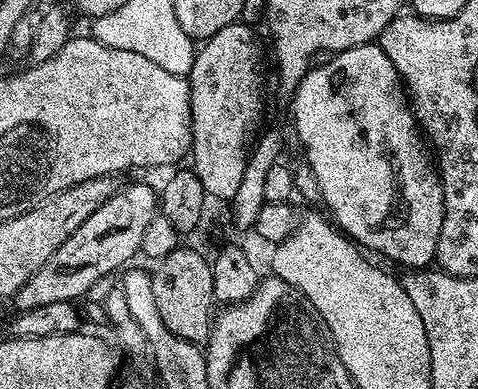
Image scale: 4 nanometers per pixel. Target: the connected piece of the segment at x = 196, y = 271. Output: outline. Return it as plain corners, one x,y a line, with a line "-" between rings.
179,247
162,259
157,264
158,269
153,270
152,289
154,289
154,298
160,312
160,317
164,321
167,329
176,336
187,339
191,342
202,343
205,342
209,336
210,322
212,319
212,311
210,309
214,306
214,286
212,285
211,264
208,259
204,259
196,250
185,249

